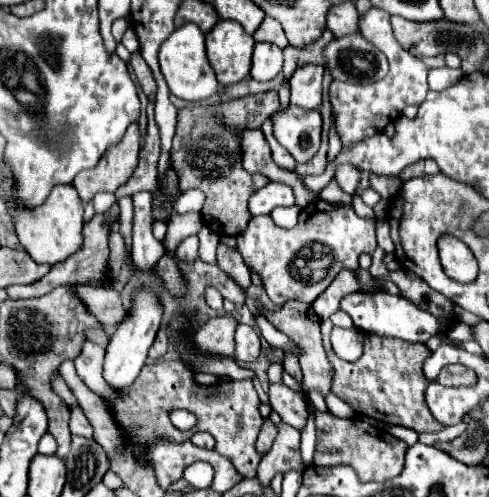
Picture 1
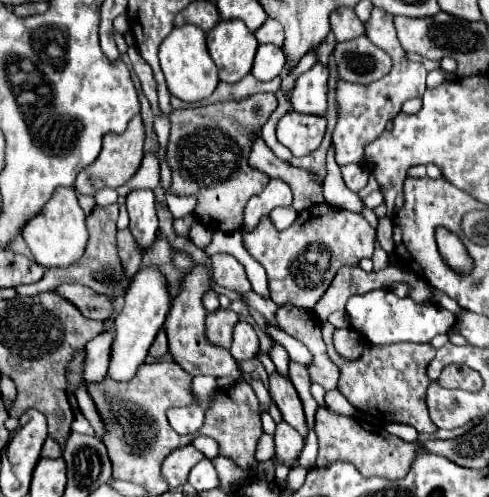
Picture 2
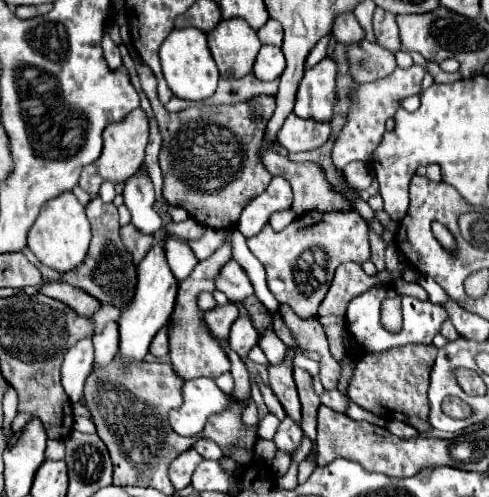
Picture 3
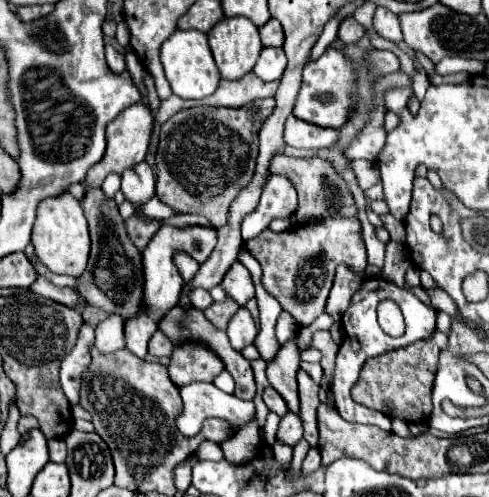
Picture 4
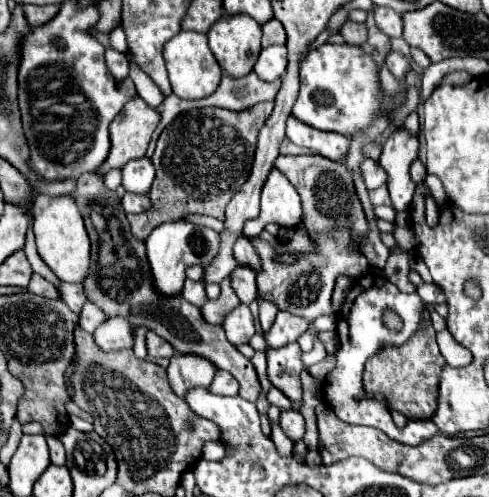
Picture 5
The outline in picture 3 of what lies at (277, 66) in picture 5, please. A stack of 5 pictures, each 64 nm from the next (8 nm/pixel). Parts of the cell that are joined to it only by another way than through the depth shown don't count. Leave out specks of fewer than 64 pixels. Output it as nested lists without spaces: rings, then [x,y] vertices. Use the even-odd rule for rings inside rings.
[[[262,46],[260,54],[256,58],[254,64],[254,74],[258,76],[258,80],[276,80],[280,78],[280,74],[286,68],[286,60],[280,48],[276,46]]]

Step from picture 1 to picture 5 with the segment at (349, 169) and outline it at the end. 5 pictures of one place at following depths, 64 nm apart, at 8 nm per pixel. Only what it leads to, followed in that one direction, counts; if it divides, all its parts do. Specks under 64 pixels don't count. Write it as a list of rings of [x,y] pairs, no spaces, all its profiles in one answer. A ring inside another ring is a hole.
[[[376,160],[362,162],[362,176],[364,176],[364,182],[366,182],[368,190],[380,188],[380,186],[386,184],[386,172]]]

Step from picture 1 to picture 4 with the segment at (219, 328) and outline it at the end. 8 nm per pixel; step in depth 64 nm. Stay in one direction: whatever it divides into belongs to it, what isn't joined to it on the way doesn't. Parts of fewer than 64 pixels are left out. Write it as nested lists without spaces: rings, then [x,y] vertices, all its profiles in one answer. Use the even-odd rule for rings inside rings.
[[[226,296],[222,302],[212,302],[206,310],[204,310],[204,316],[220,330],[224,330],[228,326],[228,320],[232,318],[232,314],[238,310],[238,302],[232,300],[230,296]]]

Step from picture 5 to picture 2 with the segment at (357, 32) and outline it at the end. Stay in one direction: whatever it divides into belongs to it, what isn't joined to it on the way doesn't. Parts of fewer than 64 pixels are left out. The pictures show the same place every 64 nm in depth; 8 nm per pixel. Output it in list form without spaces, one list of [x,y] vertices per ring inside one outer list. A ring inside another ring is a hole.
[[[340,8],[340,10],[336,10],[330,16],[330,24],[332,24],[332,32],[334,32],[338,42],[354,40],[354,38],[364,34],[364,24],[358,20],[358,16],[354,14],[352,8]]]

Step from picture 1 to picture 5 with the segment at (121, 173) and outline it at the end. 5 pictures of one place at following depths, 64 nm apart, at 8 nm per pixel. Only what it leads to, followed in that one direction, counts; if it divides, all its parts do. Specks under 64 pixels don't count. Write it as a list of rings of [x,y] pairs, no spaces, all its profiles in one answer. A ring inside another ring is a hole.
[[[140,96],[130,98],[130,102],[122,108],[120,116],[110,124],[112,148],[106,164],[98,170],[106,174],[112,168],[122,168],[128,160],[140,158],[146,154],[152,132],[160,124],[160,114],[152,106],[148,106]]]

